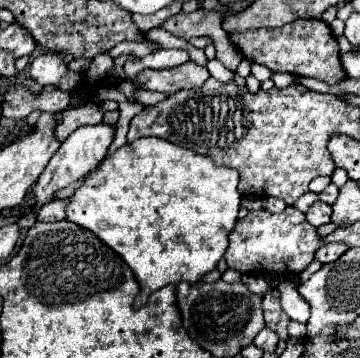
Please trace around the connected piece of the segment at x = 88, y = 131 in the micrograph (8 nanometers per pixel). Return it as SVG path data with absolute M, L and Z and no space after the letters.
M101 122L101 124L97 124L97 126L83 126L83 128L77 128L61 146L59 146L59 150L53 154L53 158L49 160L49 164L47 164L47 168L43 170L43 174L37 178L37 182L35 182L35 186L33 186L33 190L31 190L31 194L33 194L33 200L35 200L35 206L33 207L33 212L28 212L27 222L25 224L22 222L23 219L20 219L17 224L20 227L30 227L24 225L32 225L34 221L36 221L36 216L43 204L47 204L47 202L51 202L53 198L55 198L55 194L59 192L59 190L63 190L63 188L67 188L71 182L75 182L75 180L79 180L79 178L83 178L83 176L87 176L91 170L95 170L97 168L97 164L105 158L105 154L107 154L107 148L109 148L109 144L113 142L113 136L115 136L115 132L113 132L113 128L109 126L109 124L105 124L105 122Z

